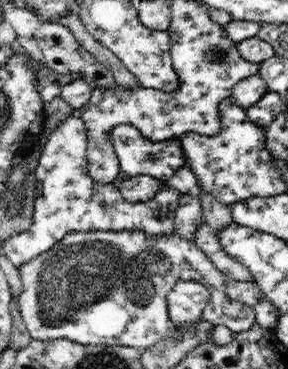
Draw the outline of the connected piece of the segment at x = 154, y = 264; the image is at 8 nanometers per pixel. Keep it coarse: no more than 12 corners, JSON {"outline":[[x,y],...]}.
{"outline":[[176,231],[67,235],[18,270],[33,340],[147,349],[166,295],[205,286],[203,320],[253,308]]}

